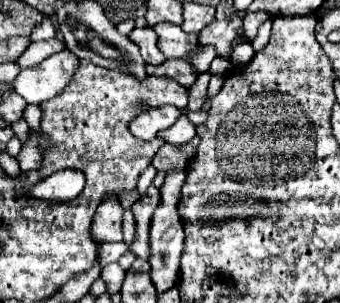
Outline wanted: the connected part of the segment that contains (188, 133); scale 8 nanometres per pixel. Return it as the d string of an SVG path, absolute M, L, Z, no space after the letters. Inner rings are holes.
M183 113L169 129L165 129L165 131L159 133L159 135L163 135L167 143L181 147L181 145L185 145L187 141L191 141L191 139L195 137L195 125L193 125L193 123L187 119L187 115Z

